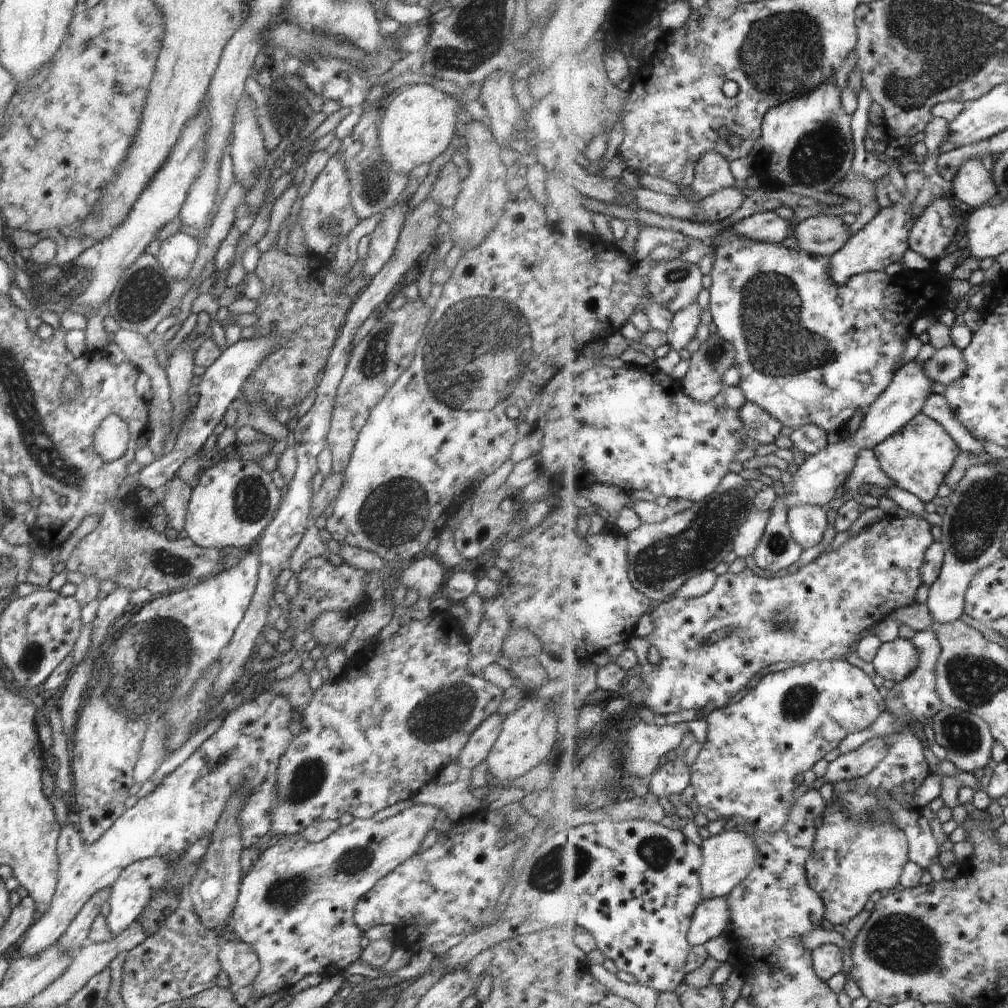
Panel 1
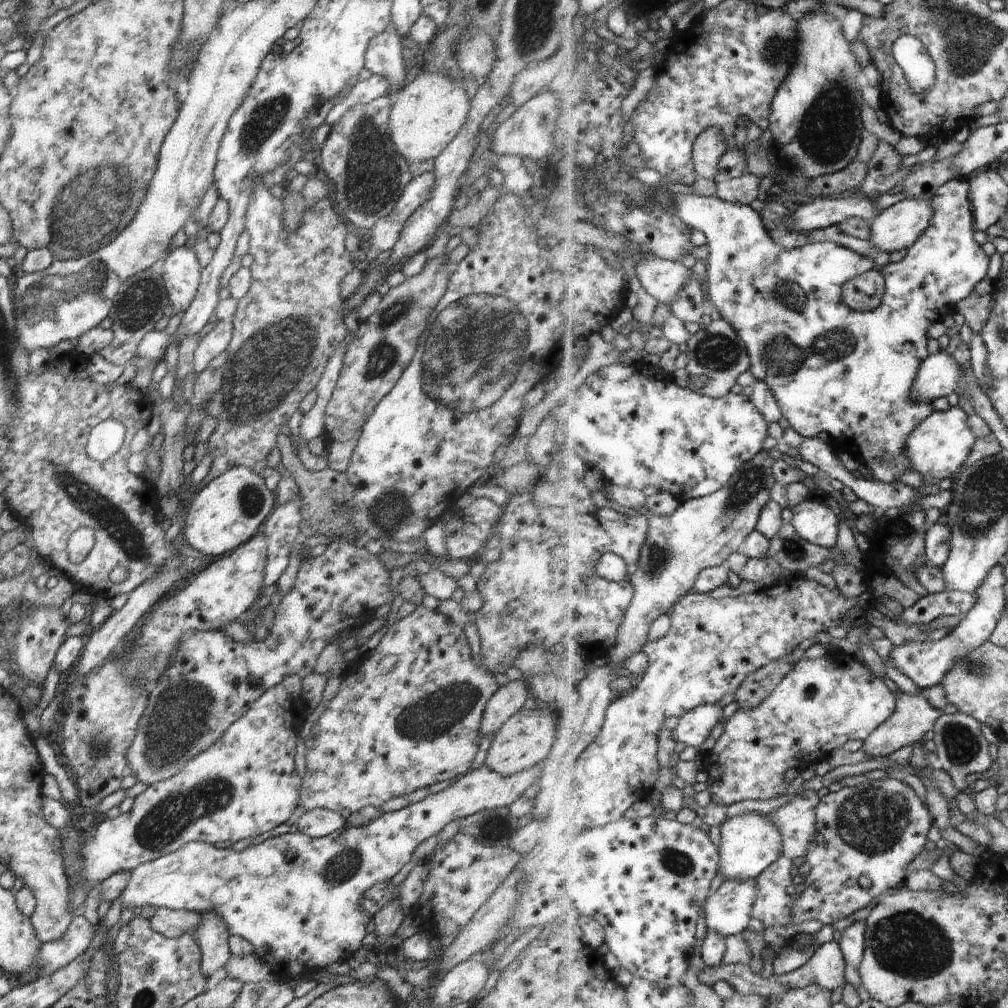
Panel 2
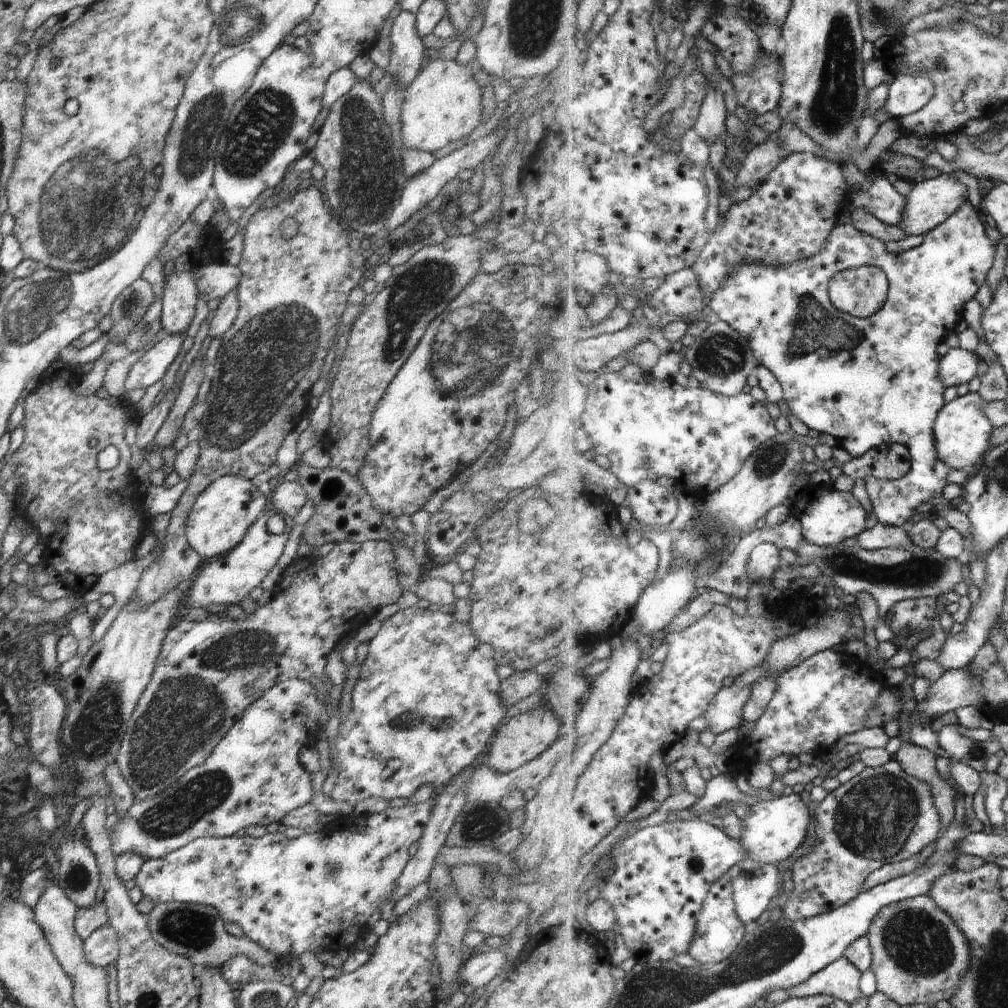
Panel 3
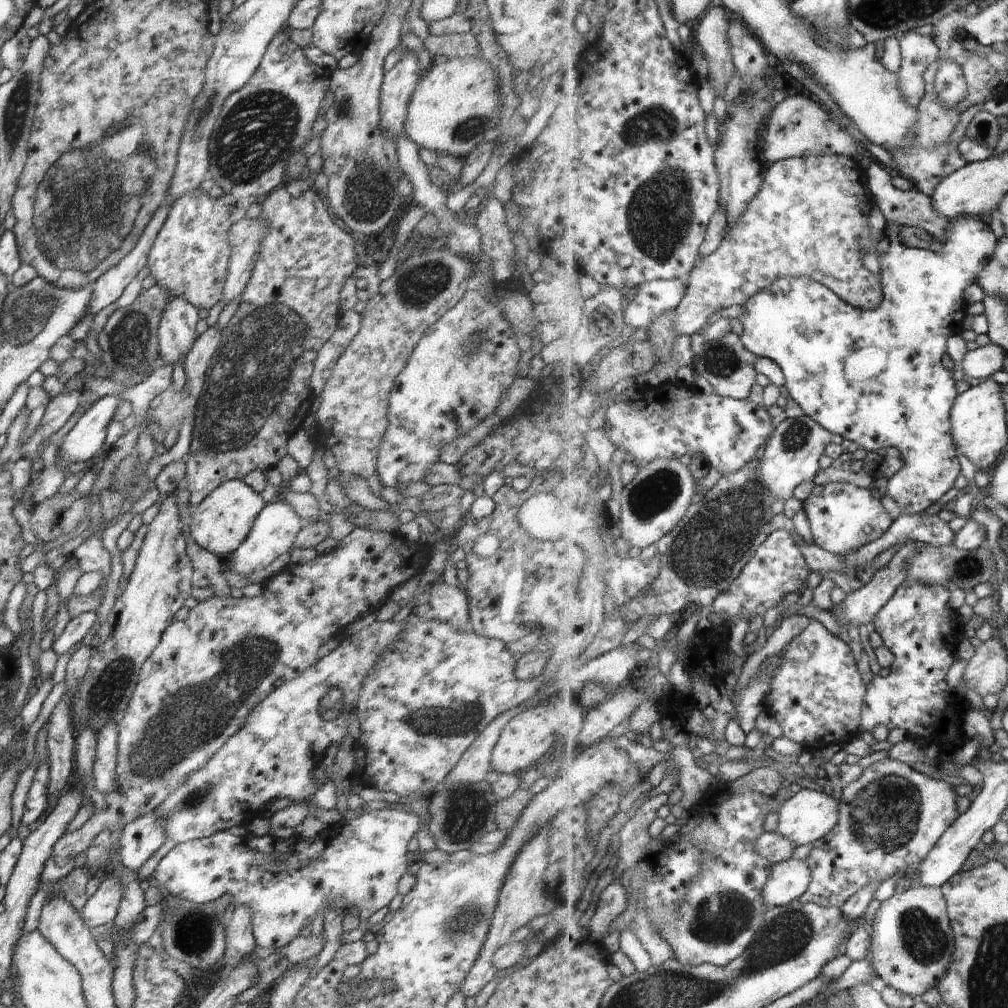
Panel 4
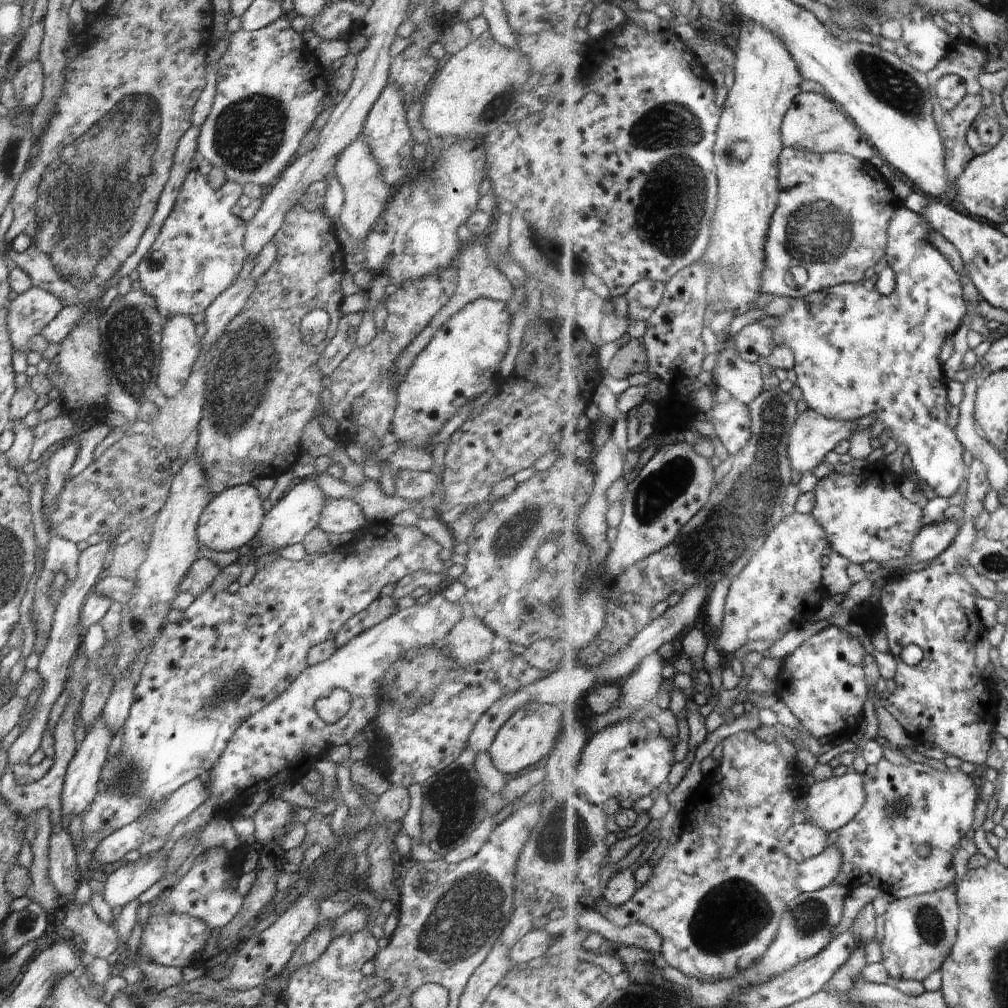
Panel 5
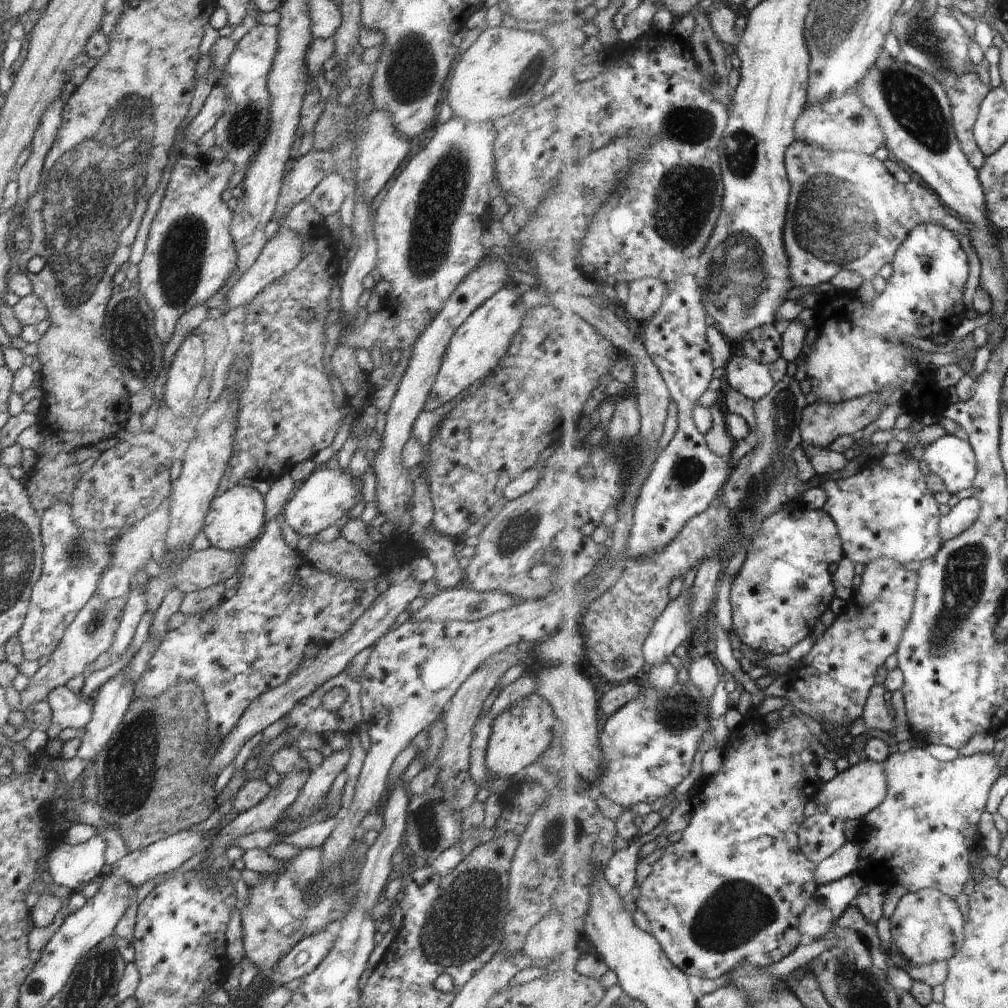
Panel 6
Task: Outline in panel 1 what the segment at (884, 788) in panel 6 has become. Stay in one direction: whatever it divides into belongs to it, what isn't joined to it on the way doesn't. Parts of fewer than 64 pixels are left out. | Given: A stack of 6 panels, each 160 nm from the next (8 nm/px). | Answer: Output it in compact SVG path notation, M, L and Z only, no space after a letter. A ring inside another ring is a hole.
M724 830L719 835L706 837L703 843L705 866L701 871L701 881L705 888L704 902L706 899L728 897L741 882L750 876L761 853L760 845L755 838L756 836L750 835L746 831L737 830Z

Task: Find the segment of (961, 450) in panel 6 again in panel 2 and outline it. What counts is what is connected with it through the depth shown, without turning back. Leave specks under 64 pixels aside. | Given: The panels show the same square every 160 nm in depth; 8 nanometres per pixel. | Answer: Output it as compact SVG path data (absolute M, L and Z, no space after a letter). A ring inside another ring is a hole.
M970 178L950 180L936 191L934 198L935 215L932 226L909 249L908 254L902 261L897 263L890 262L884 266L878 265L867 255L859 254L836 242L814 242L802 248L785 249L777 243L777 240L774 240L774 237L763 223L761 213L754 210L750 205L722 200L719 196L673 195L675 196L675 211L679 212L679 215L686 221L686 224L689 224L690 228L697 228L703 231L708 238L710 248L708 297L712 302L712 306L716 306L720 310L722 318L732 324L740 333L740 336L747 342L752 359L752 366L750 368L752 374L754 374L757 381L763 380L772 386L782 407L783 414L789 420L791 426L806 439L810 437L827 437L833 442L842 442L842 444L845 444L847 451L859 459L864 464L864 467L870 471L871 479L874 479L876 482L886 484L898 483L907 472L916 471L915 462L909 455L910 437L930 415L937 411L936 401L929 402L929 400L922 397L913 398L913 388L917 386L921 366L931 355L930 350L928 350L930 326L934 324L934 318L936 318L936 322L943 322L944 316L948 316L950 312L959 312L960 303L964 302L976 290L978 282L988 278L988 270L990 270L990 262L992 262L991 256L984 252L984 246L976 240L976 232L978 231L977 218L971 198ZM874 269L880 269L887 278L887 293L884 302L880 308L870 312L855 311L850 305L846 304L844 297L845 284L857 280L857 276L866 274Z

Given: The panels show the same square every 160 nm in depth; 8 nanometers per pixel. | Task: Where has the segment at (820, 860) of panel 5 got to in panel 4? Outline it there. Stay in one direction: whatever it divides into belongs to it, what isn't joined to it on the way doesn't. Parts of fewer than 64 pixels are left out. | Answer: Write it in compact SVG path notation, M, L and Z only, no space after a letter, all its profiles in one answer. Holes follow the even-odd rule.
M806 859L776 863L772 880L764 889L767 905L774 908L802 898L811 887L812 881L813 870Z

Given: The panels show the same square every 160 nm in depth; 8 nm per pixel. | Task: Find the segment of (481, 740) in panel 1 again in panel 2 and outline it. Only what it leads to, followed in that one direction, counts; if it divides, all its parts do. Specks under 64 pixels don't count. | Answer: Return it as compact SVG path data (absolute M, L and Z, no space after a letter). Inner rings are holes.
M518 679L502 685L488 700L481 722L481 738L496 734L530 697L526 680Z

